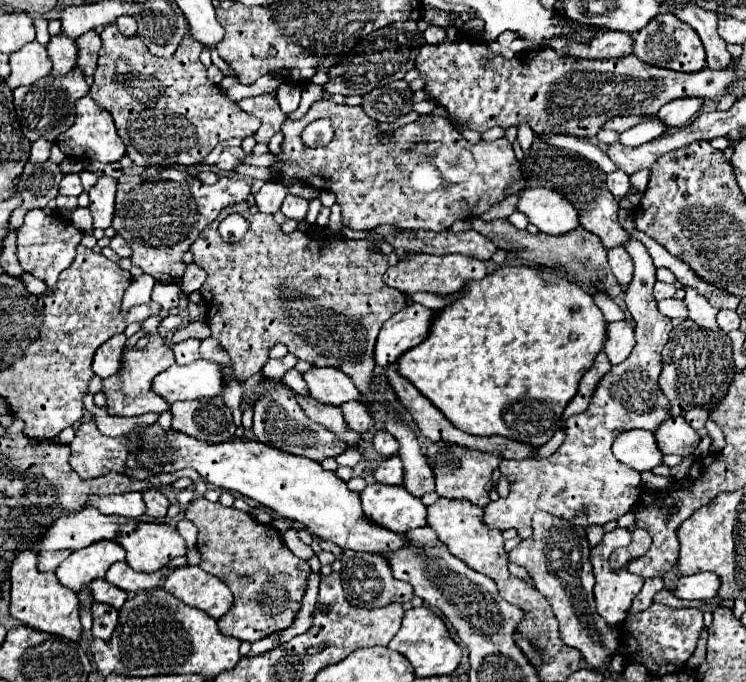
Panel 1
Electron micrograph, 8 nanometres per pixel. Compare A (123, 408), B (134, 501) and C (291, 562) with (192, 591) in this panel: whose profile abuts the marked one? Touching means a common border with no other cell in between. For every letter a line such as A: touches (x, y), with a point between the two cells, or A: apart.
A: apart
B: apart
C: touches (225, 585)

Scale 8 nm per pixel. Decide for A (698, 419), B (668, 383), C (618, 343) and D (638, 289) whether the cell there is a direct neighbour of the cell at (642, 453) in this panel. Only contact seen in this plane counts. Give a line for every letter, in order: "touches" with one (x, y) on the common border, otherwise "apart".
A: apart
B: apart
C: apart
D: touches (614, 443)

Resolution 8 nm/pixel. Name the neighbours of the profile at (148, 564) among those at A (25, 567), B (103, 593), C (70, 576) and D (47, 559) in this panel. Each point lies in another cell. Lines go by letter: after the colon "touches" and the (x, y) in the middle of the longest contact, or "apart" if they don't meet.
A: touches (32, 549)
B: apart
C: touches (104, 539)
D: touches (55, 550)

